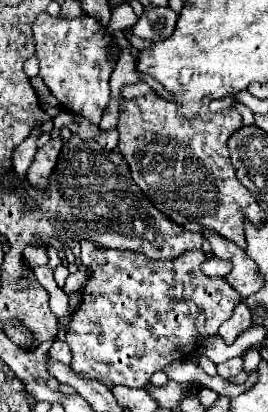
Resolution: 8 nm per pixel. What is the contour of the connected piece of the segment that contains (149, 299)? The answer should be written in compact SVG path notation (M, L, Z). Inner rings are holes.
M82 242L80 260L84 266L92 266L92 274L84 286L80 308L72 314L70 332L66 334L66 344L72 350L70 366L76 372L88 372L88 376L100 380L108 388L144 388L156 370L194 354L202 340L214 336L232 316L234 306L242 300L224 278L202 274L200 264L206 260L202 248L188 250L174 260L156 262L144 258L144 254L132 254L128 250L98 250L90 242Z

